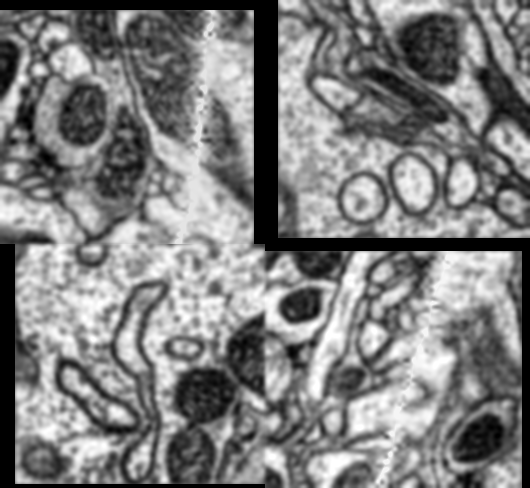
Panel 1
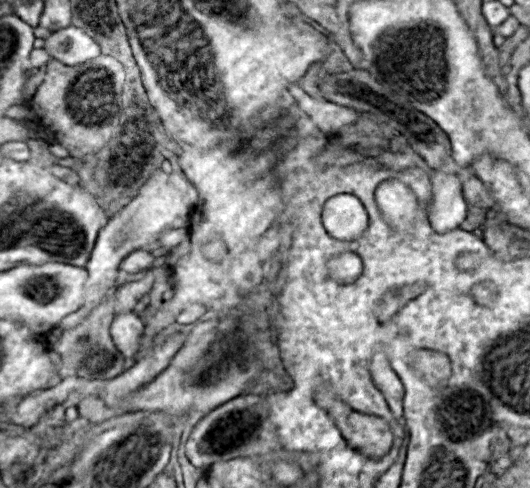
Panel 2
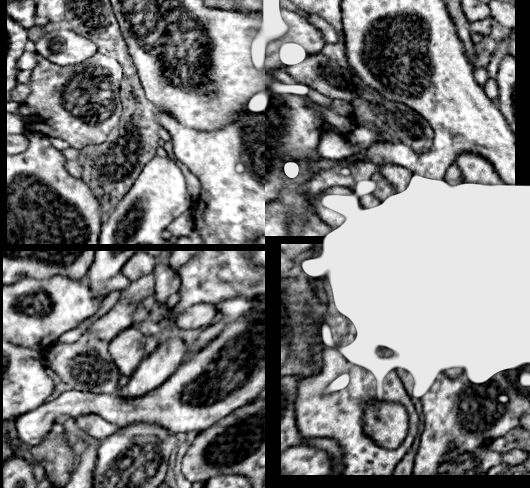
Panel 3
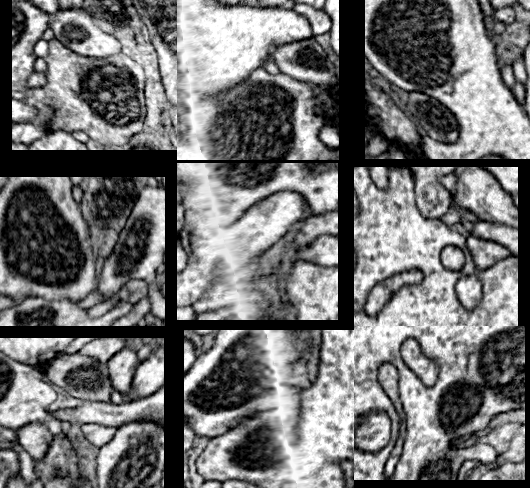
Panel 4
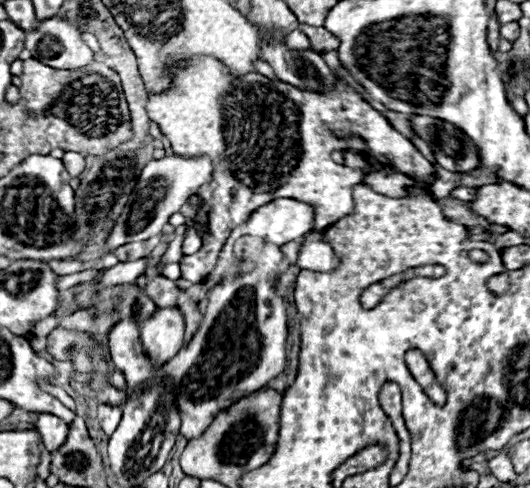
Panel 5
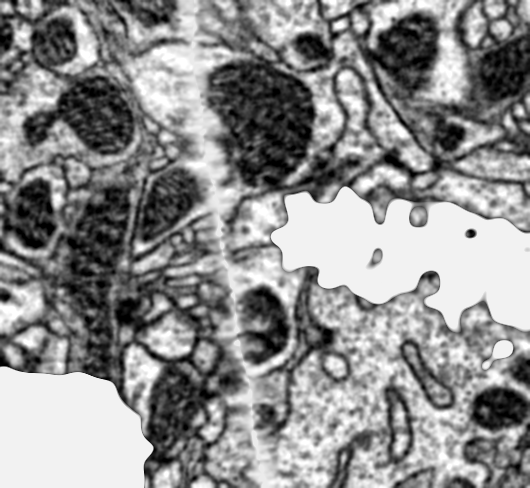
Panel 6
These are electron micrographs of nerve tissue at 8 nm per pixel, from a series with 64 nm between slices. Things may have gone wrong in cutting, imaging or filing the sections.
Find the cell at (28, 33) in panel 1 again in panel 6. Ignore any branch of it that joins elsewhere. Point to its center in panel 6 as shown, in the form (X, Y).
(31, 6)

